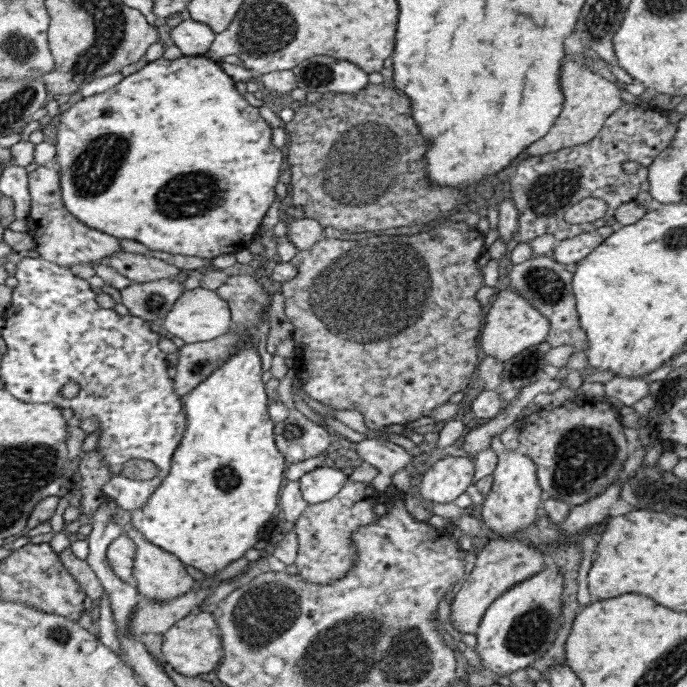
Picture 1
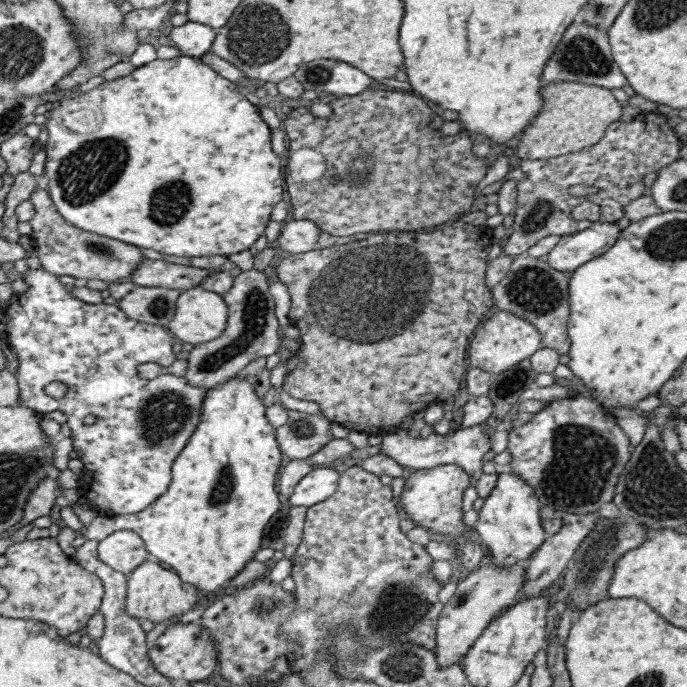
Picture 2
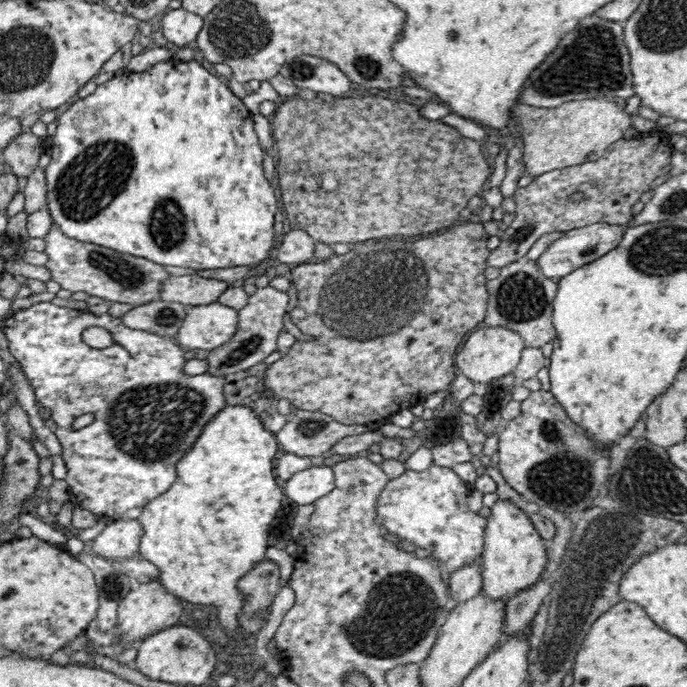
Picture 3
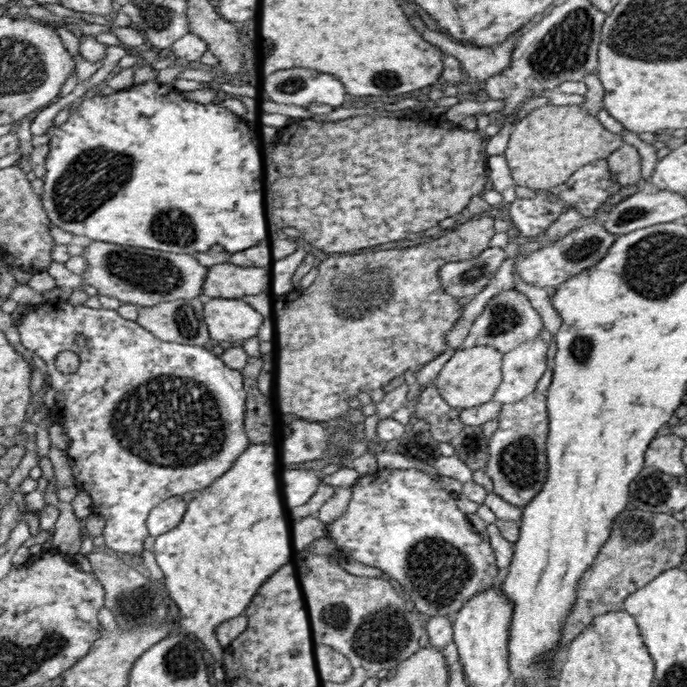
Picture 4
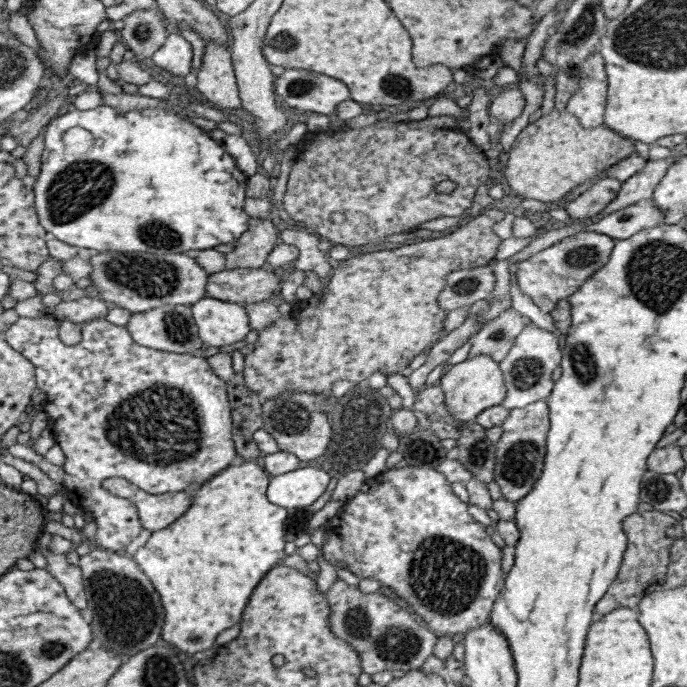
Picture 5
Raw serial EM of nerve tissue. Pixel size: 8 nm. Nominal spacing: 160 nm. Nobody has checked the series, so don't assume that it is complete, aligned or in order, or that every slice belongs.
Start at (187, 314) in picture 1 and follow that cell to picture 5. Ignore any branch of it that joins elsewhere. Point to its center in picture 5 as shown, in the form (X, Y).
(221, 323)

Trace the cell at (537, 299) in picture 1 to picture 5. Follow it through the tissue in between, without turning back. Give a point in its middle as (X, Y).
(496, 338)

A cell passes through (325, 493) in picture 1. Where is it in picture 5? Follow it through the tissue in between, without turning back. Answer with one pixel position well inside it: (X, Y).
(298, 489)

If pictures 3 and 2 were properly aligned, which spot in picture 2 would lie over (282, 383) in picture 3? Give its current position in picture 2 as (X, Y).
(279, 382)

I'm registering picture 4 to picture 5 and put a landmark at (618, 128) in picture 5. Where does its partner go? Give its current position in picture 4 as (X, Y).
(613, 129)

